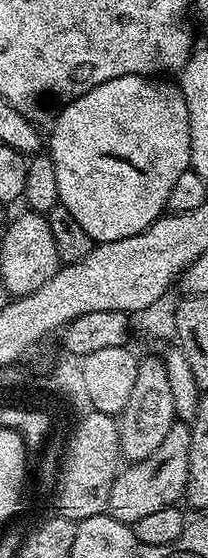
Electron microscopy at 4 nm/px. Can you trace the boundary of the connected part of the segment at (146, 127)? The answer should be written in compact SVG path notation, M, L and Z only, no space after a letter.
M133 74L132 76L120 76L116 80L108 80L72 100L69 104L61 107L53 119L54 127L48 134L48 153L52 164L56 164L56 185L60 188L58 201L61 206L72 212L74 219L84 227L84 232L94 238L95 243L111 242L112 240L124 240L124 236L136 236L136 232L144 232L161 218L167 209L172 188L176 188L176 180L184 176L184 172L190 169L190 117L188 116L188 104L184 100L181 89L173 81L162 82L161 77L147 76L145 74Z

